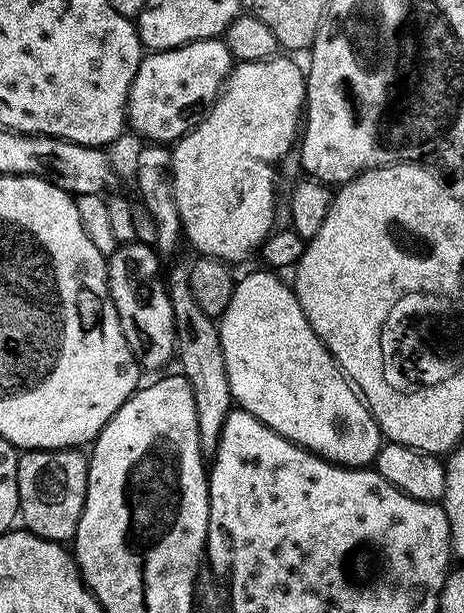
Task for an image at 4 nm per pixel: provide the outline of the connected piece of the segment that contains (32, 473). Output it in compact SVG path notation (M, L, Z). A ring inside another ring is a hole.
M80 448L26 450L19 455L19 521L29 534L68 544L75 539L88 487L88 454Z

